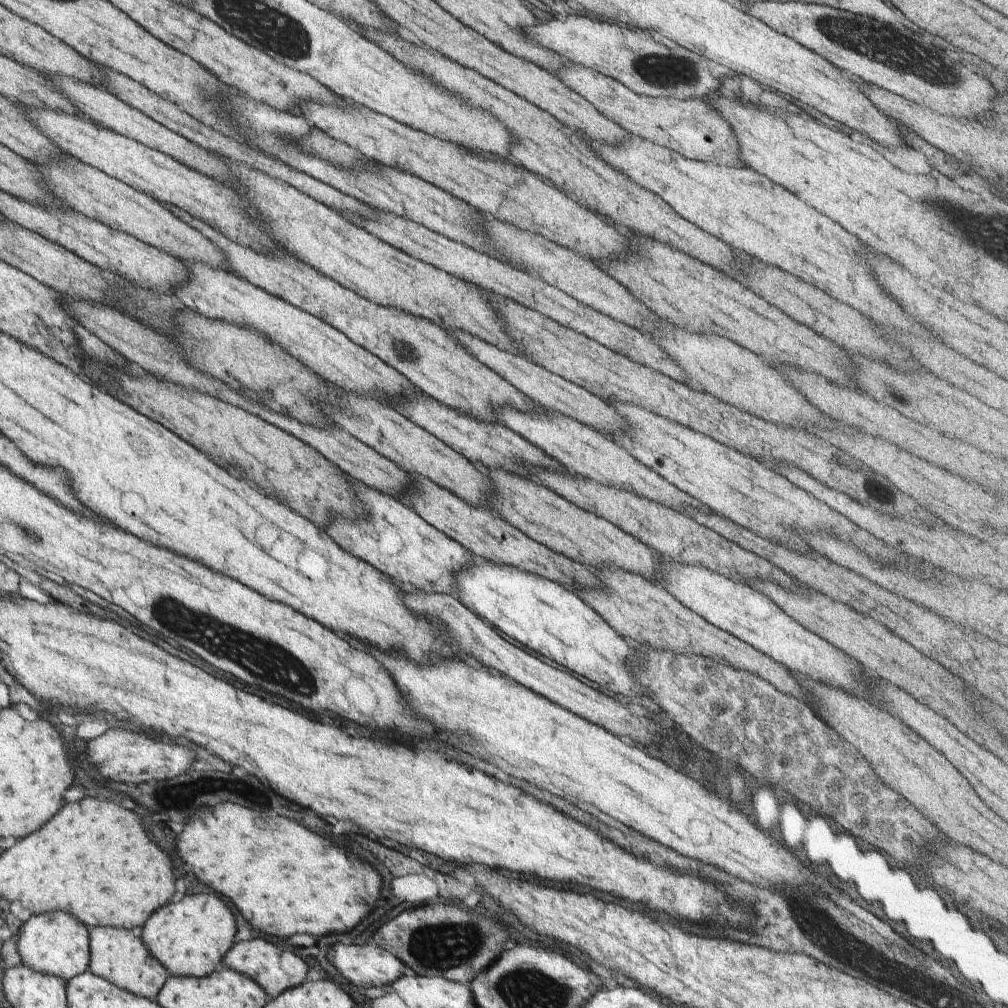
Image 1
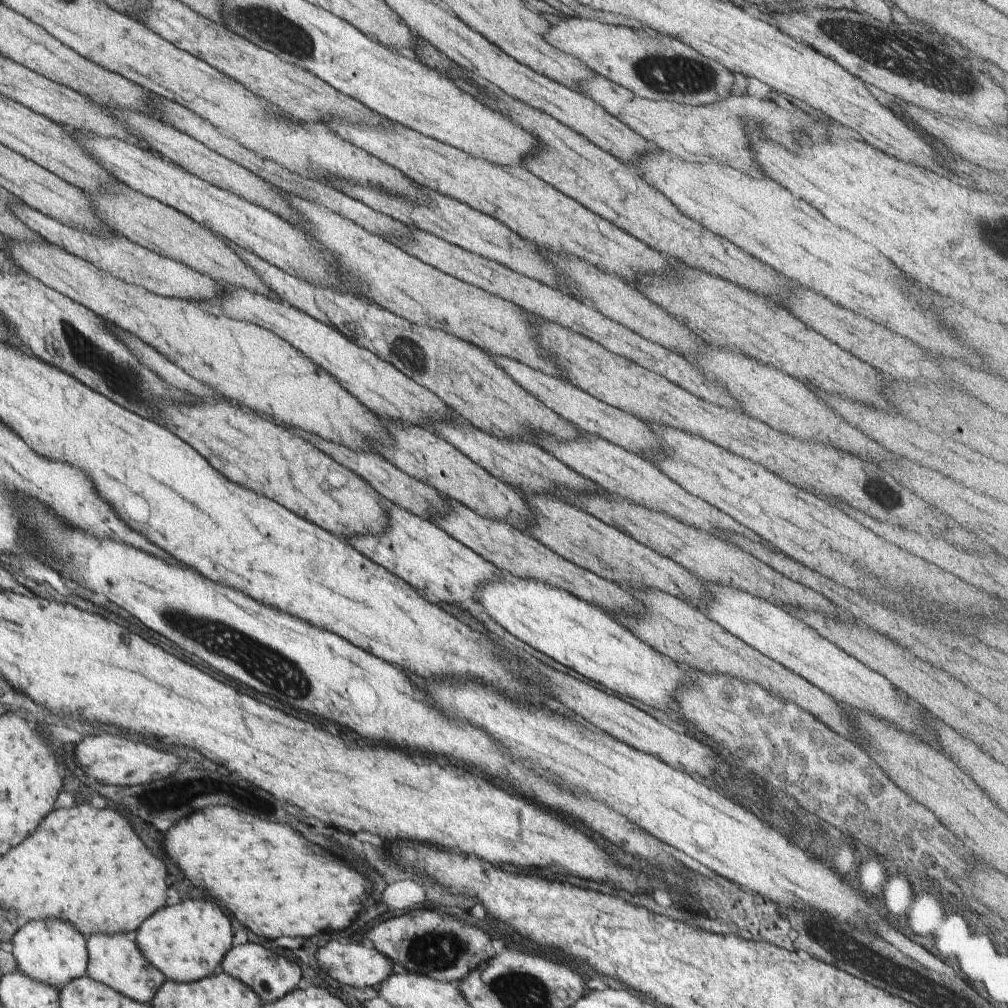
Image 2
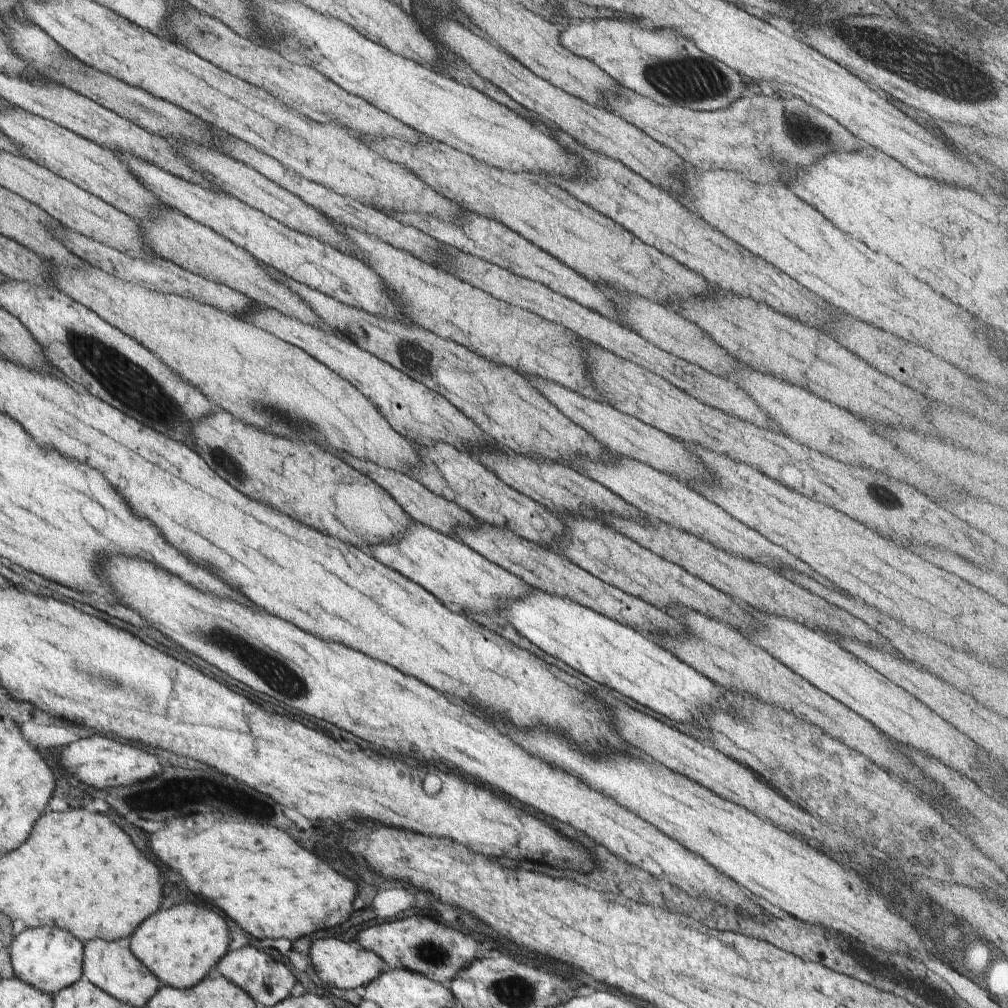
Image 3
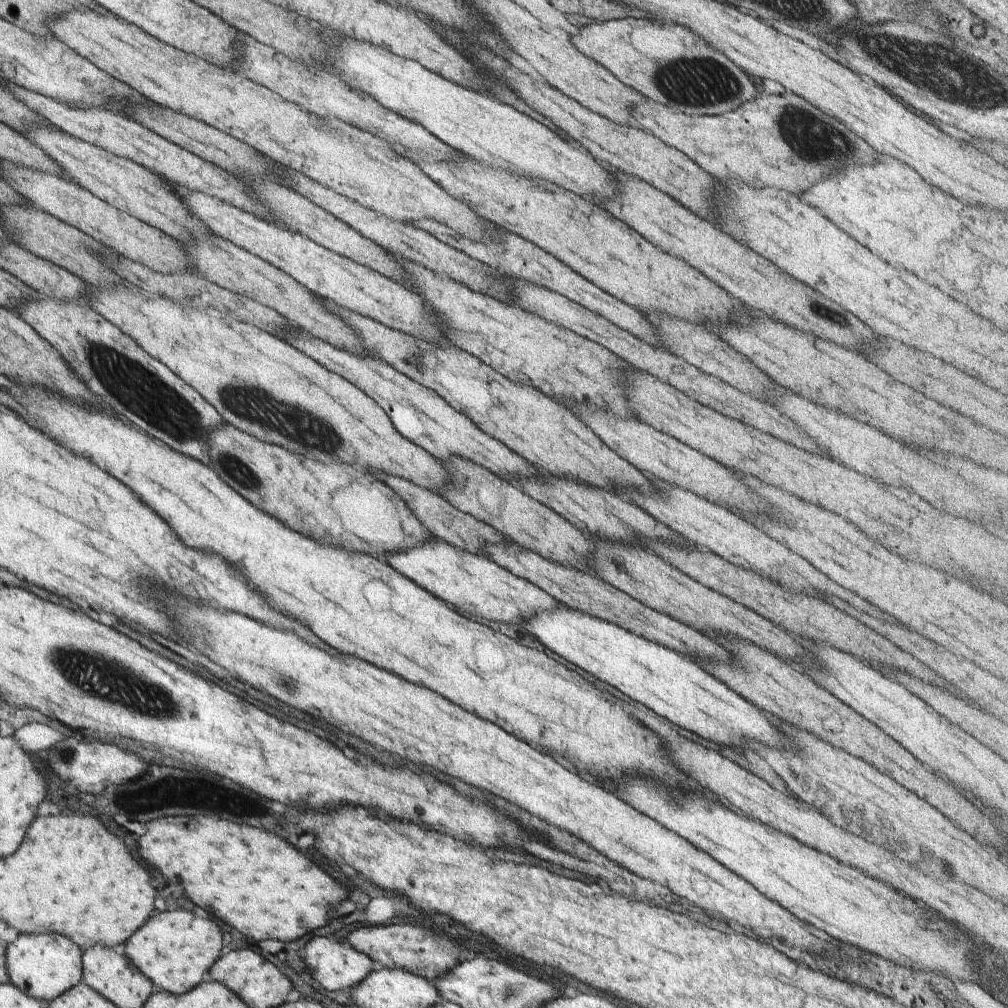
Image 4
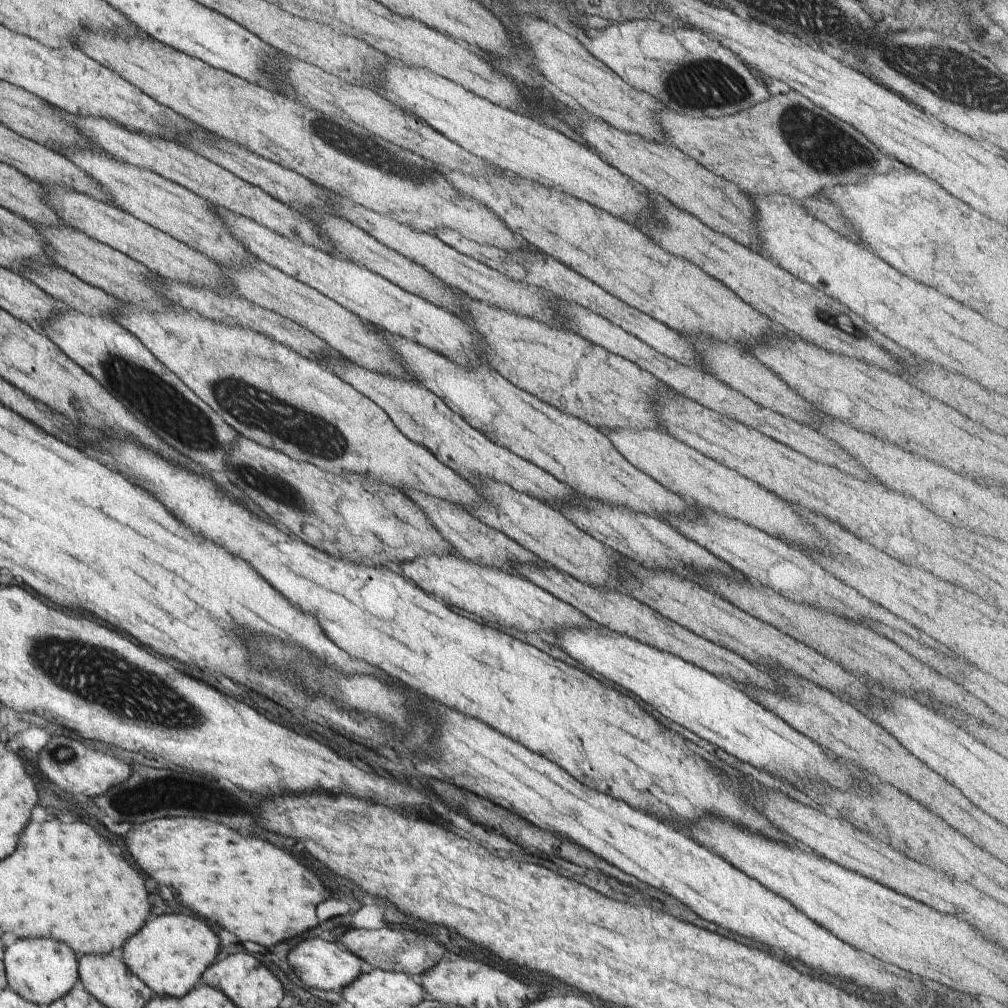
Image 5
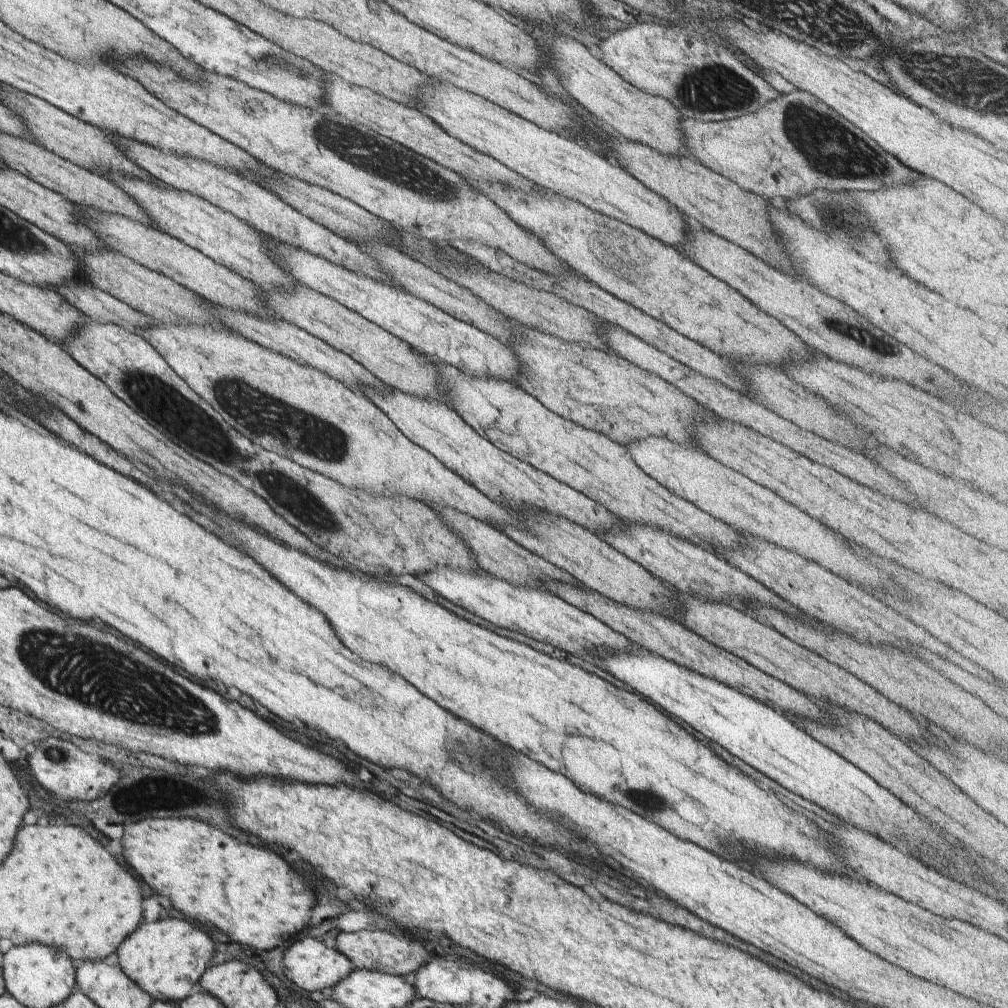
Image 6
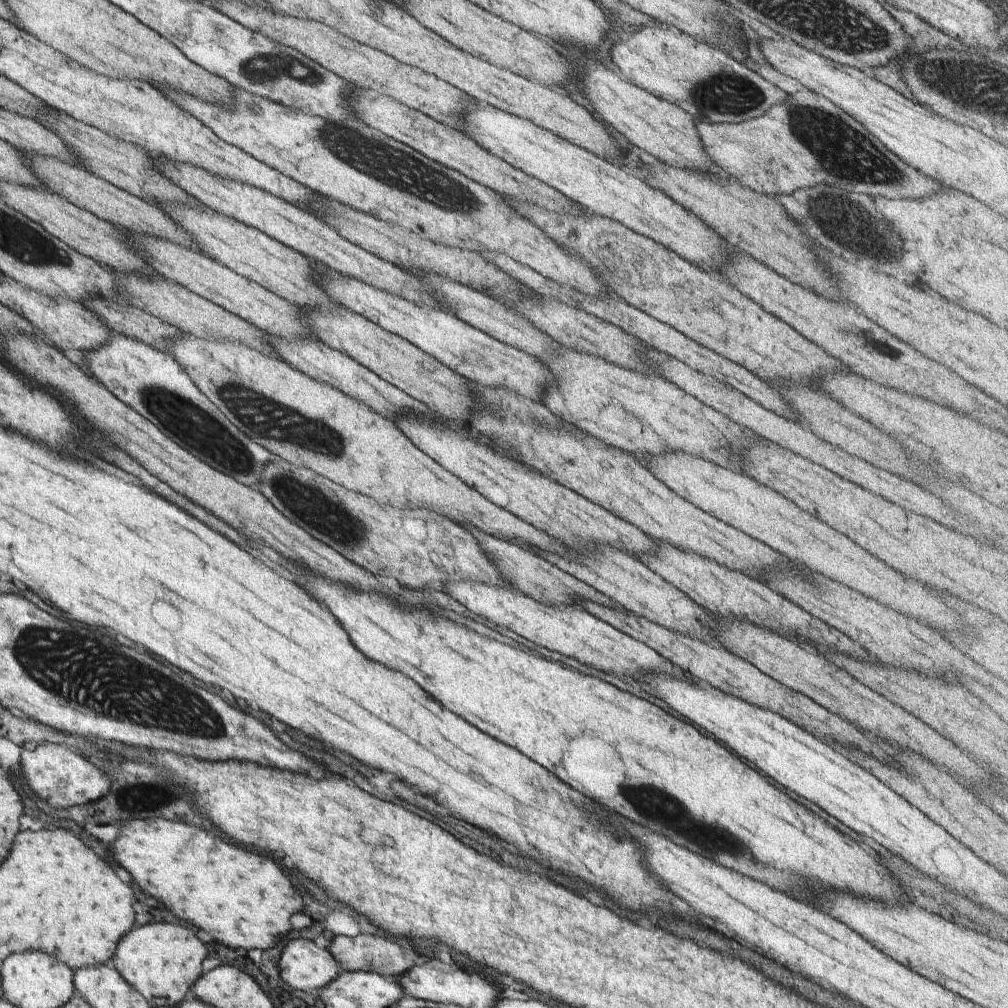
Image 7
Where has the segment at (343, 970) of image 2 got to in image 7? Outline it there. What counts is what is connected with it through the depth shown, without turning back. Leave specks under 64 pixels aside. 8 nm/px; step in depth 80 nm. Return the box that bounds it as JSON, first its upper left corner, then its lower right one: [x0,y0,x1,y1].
[279,939,342,992]

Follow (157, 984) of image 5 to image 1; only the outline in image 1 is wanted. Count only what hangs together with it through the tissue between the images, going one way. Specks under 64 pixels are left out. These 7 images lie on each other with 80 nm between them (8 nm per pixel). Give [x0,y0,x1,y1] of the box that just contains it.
[142,894,236,977]

